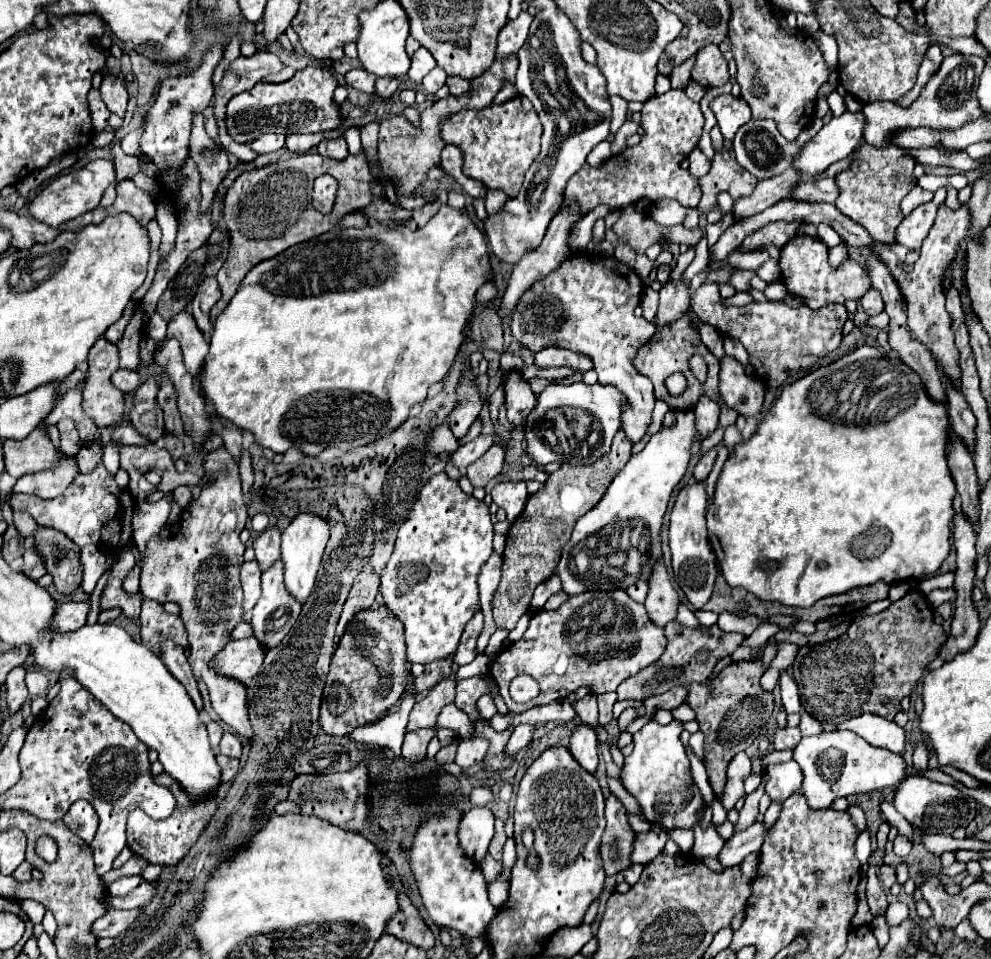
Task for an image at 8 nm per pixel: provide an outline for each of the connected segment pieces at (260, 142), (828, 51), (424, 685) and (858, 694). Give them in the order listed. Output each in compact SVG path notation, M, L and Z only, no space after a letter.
M266 134L266 136L260 136L258 140L254 140L250 144L250 148L256 152L258 156L262 154L272 154L272 152L278 152L282 146L284 146L284 136L278 136L278 134Z
M822 30L814 34L814 40L816 40L818 48L822 50L826 64L828 64L828 66L836 66L836 64L838 64L838 44L836 44L836 40L834 40L832 36L824 34Z
M452 658L437 660L431 663L424 664L424 672L422 676L416 678L416 694L430 690L434 684L438 684L444 676L448 676L453 663Z
M908 592L902 600L894 602L880 614L856 616L844 636L818 646L800 648L792 676L798 684L802 708L822 724L842 724L864 712L894 720L896 712L900 710L900 700L914 692L920 676L924 674L926 666L938 656L938 650L944 642L944 628L934 622L932 606L926 602L926 596L918 592Z

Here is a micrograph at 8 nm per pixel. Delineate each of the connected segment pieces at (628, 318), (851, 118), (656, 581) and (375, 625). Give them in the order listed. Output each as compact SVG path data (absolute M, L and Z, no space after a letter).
M580 252L528 288L510 318L512 336L532 354L554 346L584 354L594 362L598 382L602 386L618 388L626 398L626 406L622 408L622 428L634 444L646 434L656 402L650 380L640 376L632 366L638 348L656 332L652 322L634 316L642 290L644 282L634 268L628 268L614 256L588 256Z
M846 112L846 114L842 114L842 116L834 116L828 124L822 126L822 130L820 130L814 138L810 138L810 140L802 146L802 150L800 150L798 156L794 158L792 168L794 168L796 172L800 172L802 176L808 176L808 178L826 172L830 164L834 164L834 162L838 162L838 160L844 160L846 156L850 156L850 154L858 148L858 144L860 144L860 140L862 140L864 122L866 122L866 120L864 120L864 114L862 114L862 112L856 112L856 114Z
M658 560L654 566L654 572L650 576L648 596L644 602L648 616L656 626L664 626L676 618L678 604L680 604L680 598L670 584L670 578L664 568L664 560Z
M384 604L358 612L332 654L318 716L320 728L330 736L344 736L356 726L362 726L362 722L380 720L404 692L404 656L406 642L402 622Z

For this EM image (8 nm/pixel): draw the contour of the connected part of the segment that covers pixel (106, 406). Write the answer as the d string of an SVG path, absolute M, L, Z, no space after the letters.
M102 336L90 348L90 354L88 354L88 374L86 374L86 384L84 384L84 392L82 392L82 396L84 396L82 408L94 420L96 426L110 426L112 422L128 422L124 414L124 393L115 388L110 381L116 370L118 370L118 348L116 348L116 344L108 342Z

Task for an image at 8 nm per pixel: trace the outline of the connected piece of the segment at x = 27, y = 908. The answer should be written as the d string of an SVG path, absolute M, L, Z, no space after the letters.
M24 900L24 902L20 902L20 908L26 912L26 916L28 916L34 924L42 920L42 912L44 912L44 908L42 908L40 904L36 904L34 900Z

